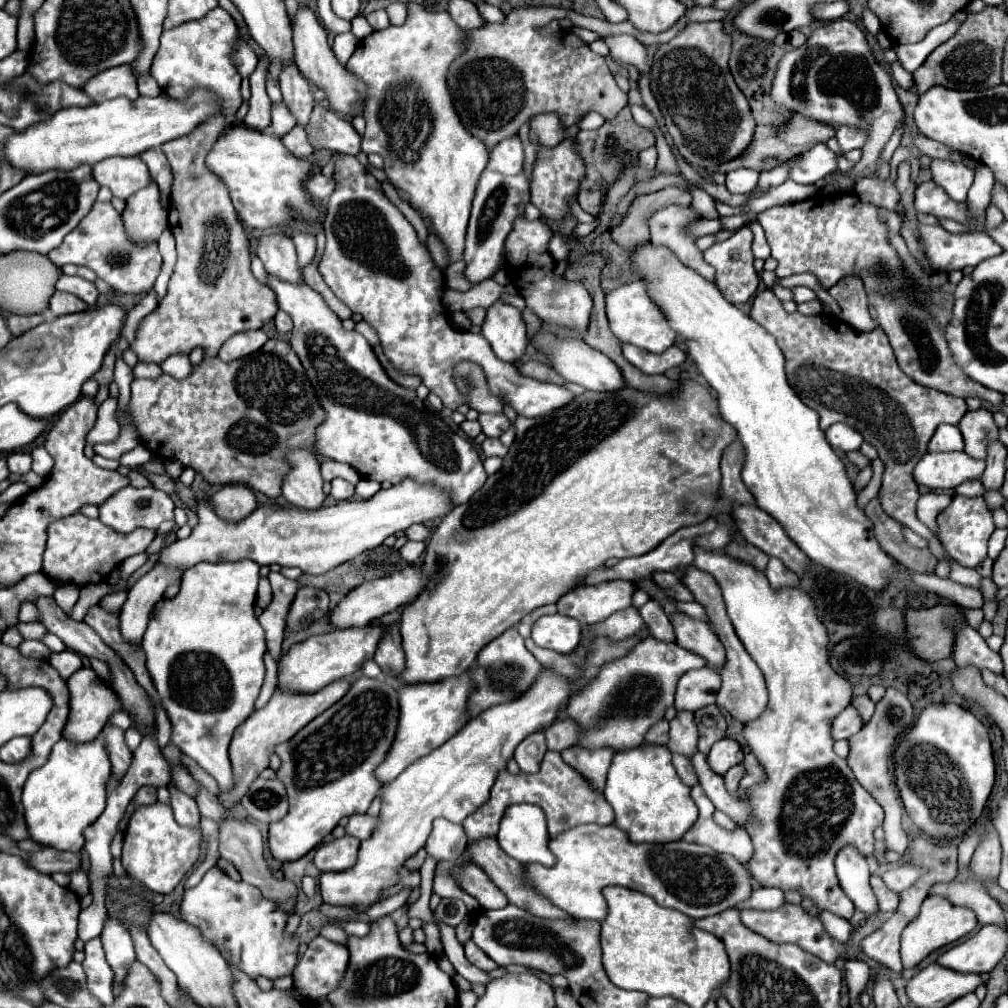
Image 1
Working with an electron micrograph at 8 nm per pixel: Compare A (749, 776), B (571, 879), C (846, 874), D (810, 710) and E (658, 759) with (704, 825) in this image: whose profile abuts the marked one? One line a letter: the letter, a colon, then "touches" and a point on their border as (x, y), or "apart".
A: apart
B: touches (714, 851)
C: apart
D: touches (750, 842)
E: touches (697, 813)

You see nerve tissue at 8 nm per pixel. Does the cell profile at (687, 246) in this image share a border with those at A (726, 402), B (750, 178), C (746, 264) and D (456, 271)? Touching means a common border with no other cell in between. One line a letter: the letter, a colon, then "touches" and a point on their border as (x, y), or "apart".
A: touches (681, 260)
B: apart
C: touches (710, 264)
D: apart

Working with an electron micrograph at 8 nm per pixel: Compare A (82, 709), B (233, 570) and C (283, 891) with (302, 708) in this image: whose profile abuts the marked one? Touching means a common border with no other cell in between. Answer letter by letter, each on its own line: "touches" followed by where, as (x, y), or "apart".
A: apart
B: touches (228, 752)
C: touches (223, 802)

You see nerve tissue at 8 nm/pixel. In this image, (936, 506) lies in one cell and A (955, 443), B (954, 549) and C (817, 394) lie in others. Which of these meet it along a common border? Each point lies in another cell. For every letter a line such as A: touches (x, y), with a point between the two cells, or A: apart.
A: apart
B: touches (939, 514)
C: touches (920, 519)

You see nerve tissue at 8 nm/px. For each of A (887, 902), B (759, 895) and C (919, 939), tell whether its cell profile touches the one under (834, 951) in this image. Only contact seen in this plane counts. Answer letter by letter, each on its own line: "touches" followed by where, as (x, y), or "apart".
A: apart
B: touches (763, 909)
C: apart

